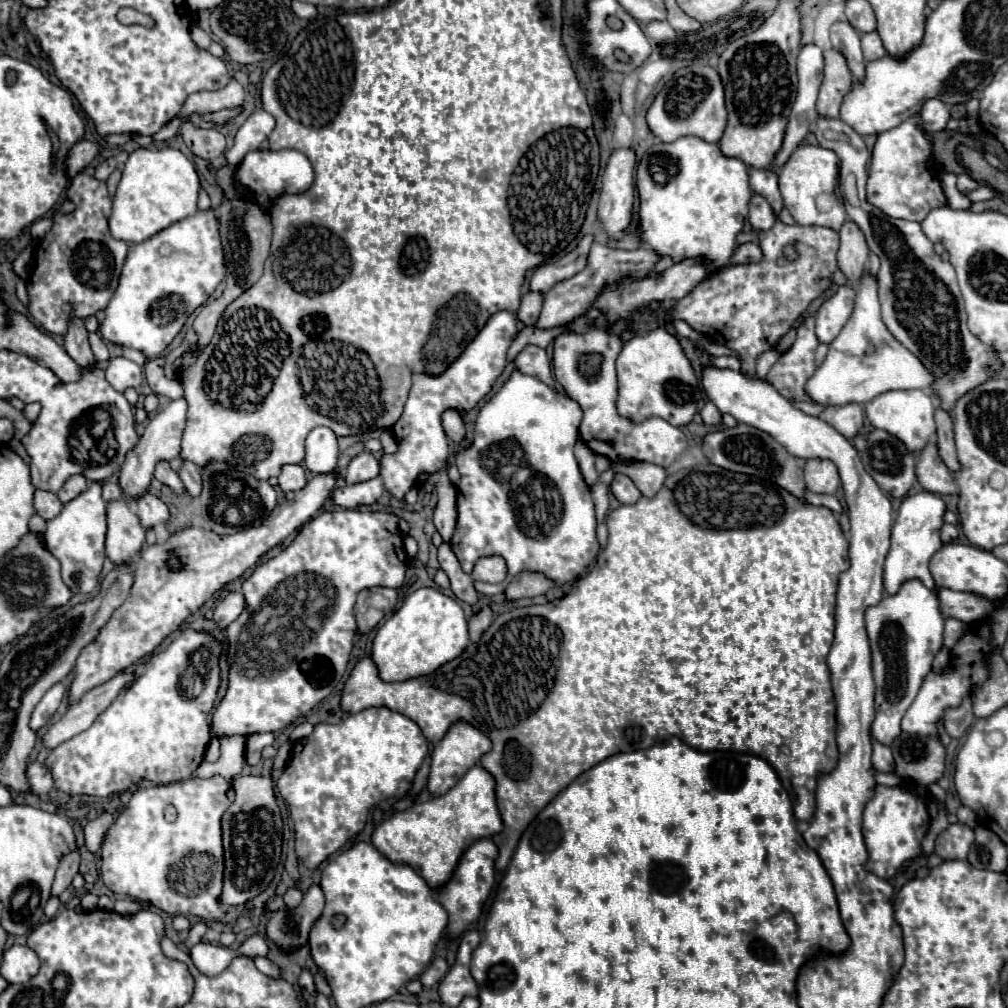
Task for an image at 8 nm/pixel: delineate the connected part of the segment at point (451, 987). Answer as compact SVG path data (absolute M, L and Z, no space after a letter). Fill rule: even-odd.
M469 931L463 935L457 960L439 983L439 997L449 1007L457 1007L463 997L467 997L467 995L477 997L477 993L479 993L477 983L470 973L471 953L479 945L479 941L481 941L481 937L477 931Z

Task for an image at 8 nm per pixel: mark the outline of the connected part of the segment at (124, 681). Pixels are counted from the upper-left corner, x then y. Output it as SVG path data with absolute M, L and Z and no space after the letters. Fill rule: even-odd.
M119 673L113 679L109 679L107 683L87 691L87 695L83 695L83 699L79 703L69 705L67 713L55 725L51 725L47 729L47 733L41 739L43 747L55 749L63 741L89 729L91 723L97 719L97 715L101 711L105 711L109 707L109 703L117 697L117 693L121 689L125 689L131 681L133 681L133 673Z

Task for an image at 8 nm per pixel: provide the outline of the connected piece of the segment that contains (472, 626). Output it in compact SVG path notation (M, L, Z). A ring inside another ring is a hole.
M485 607L469 619L469 637L471 637L471 641L477 643L483 635L483 631L487 631L489 625L491 625L491 609Z

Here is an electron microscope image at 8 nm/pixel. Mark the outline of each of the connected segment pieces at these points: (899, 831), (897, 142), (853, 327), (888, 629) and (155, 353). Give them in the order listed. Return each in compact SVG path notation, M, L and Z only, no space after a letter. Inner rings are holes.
M877 785L873 799L865 805L863 811L863 837L869 851L867 871L875 873L881 879L893 879L905 861L913 861L921 855L921 841L929 829L927 801L913 795L905 787L883 787Z
M913 119L877 137L867 181L867 199L889 217L909 221L923 221L931 207L945 205L945 195L935 179L933 147Z
M865 269L857 281L855 309L843 331L833 339L827 351L827 359L817 367L815 375L805 383L805 393L815 405L847 405L867 403L873 397L891 389L929 389L933 375L921 365L921 361L907 351L885 327L879 313L877 277Z
M909 579L895 595L885 593L875 607L867 607L865 627L871 643L873 679L877 685L873 739L883 745L891 745L901 733L905 711L931 671L933 657L943 647L943 615L937 597L919 579Z
M211 207L205 211L199 209L195 215L173 223L171 227L155 233L151 239L131 245L119 275L117 291L113 293L109 305L105 307L103 323L99 323L99 333L113 345L141 351L147 359L159 357L167 349L167 345L177 337L187 317L213 295L223 277L225 277L225 261L223 261L223 247L219 241L215 211Z

